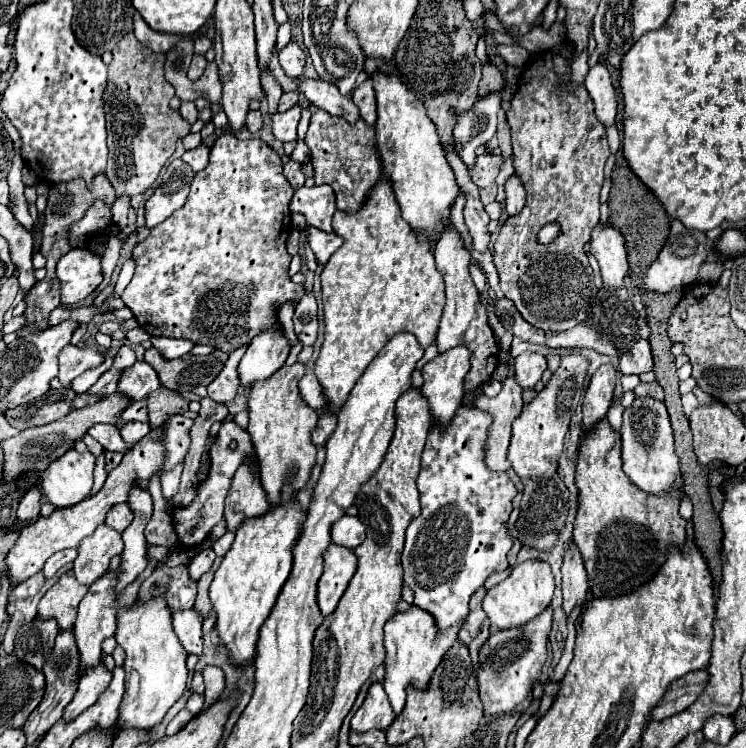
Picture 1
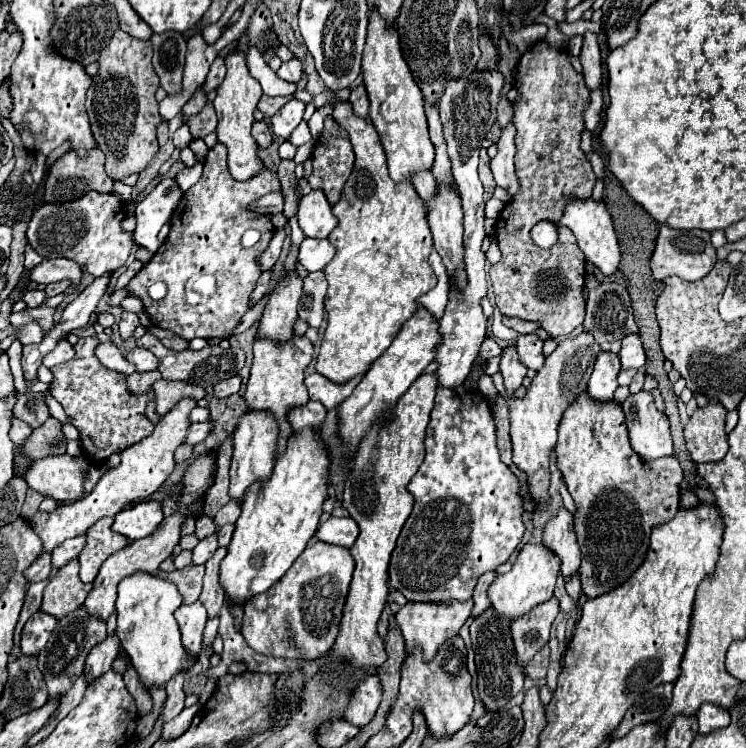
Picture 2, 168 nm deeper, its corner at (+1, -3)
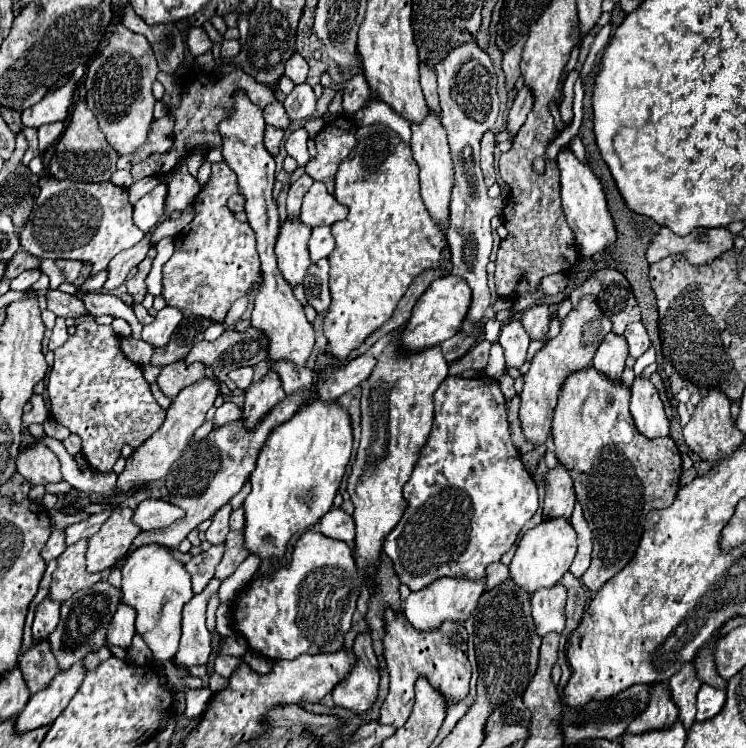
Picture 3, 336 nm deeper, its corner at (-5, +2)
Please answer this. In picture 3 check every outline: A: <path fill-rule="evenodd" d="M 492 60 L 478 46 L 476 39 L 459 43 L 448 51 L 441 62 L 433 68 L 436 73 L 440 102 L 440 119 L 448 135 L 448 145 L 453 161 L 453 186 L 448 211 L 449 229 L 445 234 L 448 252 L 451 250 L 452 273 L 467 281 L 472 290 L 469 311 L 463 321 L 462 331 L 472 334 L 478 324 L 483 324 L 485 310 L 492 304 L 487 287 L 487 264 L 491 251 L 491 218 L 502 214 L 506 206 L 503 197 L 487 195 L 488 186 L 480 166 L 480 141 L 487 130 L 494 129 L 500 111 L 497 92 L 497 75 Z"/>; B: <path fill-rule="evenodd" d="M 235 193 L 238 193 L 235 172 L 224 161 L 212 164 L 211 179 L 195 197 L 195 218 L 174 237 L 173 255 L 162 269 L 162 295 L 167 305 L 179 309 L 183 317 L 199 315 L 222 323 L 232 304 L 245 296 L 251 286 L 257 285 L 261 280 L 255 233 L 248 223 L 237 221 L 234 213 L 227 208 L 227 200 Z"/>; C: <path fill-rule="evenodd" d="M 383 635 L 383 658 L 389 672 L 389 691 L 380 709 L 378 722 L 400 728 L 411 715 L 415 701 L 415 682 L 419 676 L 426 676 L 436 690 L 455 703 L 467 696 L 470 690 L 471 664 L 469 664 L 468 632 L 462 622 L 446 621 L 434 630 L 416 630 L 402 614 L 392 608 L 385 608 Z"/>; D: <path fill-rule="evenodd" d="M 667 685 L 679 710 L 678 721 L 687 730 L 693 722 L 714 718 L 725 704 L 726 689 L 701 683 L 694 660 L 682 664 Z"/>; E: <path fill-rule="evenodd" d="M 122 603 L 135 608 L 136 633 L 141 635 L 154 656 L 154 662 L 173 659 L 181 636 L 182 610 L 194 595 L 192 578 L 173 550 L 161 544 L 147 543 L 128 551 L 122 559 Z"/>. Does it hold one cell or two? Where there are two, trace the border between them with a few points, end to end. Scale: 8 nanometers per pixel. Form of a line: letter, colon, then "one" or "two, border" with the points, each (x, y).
A: one
B: one
C: one
D: two, border (702, 683), (698, 687), (695, 697), (696, 720)
E: one

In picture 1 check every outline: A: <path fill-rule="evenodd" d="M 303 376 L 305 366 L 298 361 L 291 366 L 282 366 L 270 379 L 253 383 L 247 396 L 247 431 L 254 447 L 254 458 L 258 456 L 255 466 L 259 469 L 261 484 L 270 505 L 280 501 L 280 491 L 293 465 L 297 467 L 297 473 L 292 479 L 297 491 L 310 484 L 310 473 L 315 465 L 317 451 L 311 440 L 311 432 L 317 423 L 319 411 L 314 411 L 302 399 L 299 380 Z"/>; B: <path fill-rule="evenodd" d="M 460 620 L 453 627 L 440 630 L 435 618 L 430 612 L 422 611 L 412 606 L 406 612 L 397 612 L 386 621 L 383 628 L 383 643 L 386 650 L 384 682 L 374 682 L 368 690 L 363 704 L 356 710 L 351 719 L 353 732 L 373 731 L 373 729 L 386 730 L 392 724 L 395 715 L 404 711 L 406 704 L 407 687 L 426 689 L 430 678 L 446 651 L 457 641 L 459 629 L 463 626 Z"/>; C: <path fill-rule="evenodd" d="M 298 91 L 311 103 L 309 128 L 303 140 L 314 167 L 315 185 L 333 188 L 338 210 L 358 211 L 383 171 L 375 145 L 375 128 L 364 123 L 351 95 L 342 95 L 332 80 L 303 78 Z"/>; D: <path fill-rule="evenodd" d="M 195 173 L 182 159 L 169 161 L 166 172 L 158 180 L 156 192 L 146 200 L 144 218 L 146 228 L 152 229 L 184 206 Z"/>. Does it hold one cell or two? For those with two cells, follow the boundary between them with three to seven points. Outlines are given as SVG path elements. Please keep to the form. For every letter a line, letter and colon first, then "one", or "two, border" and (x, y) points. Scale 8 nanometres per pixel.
A: one
B: two, border (383, 683), (383, 690), (395, 714)
C: two, border (311, 105), (320, 107), (332, 115), (343, 117), (350, 124), (354, 124), (361, 117)
D: one

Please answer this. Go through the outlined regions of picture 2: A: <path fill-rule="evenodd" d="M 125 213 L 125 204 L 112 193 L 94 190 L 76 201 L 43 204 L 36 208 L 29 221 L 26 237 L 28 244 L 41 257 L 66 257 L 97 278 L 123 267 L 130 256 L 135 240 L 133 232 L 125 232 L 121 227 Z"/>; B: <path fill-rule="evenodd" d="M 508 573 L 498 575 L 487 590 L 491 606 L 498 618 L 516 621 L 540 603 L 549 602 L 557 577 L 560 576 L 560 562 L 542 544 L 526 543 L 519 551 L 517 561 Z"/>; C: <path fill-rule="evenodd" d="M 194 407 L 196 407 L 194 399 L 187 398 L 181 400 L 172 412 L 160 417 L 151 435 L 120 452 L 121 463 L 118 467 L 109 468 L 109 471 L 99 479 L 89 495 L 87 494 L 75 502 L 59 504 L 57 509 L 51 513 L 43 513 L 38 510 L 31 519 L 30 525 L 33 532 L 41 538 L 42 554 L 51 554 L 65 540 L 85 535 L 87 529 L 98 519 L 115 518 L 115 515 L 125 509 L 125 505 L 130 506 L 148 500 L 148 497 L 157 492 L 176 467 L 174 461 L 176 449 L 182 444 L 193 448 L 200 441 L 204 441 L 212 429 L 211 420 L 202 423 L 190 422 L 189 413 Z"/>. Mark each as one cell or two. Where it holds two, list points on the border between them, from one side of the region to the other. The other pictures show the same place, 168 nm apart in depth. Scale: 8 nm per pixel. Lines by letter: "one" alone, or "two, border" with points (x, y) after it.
A: one
B: one
C: two, border (190, 422), (185, 429), (182, 443)

